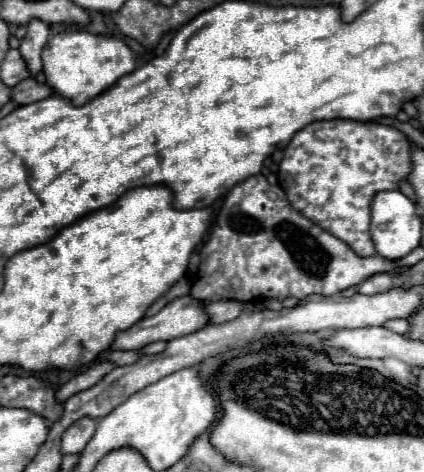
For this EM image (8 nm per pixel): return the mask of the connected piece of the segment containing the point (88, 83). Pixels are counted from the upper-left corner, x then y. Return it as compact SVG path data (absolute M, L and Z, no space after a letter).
M66 30L52 36L42 52L46 84L54 94L66 98L74 106L86 104L92 96L108 90L120 76L126 76L136 68L136 58L132 50L112 36L96 36L84 30Z

